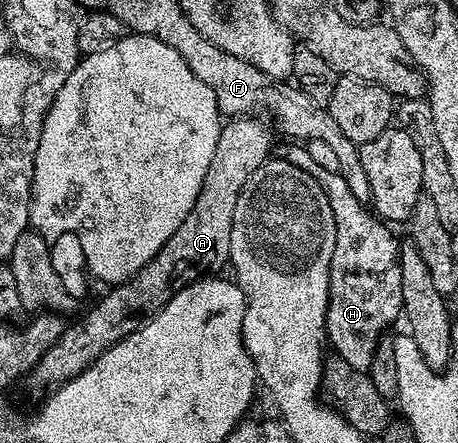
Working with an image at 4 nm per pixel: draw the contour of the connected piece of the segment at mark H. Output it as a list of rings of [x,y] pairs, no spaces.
[[[288,143],[282,153],[283,160],[294,163],[300,169],[309,170],[312,178],[318,183],[318,187],[322,187],[322,191],[326,191],[326,199],[330,199],[330,207],[334,211],[334,223],[336,224],[336,242],[334,243],[334,255],[330,259],[330,283],[328,284],[328,310],[326,311],[326,341],[329,346],[334,348],[335,356],[346,359],[346,363],[350,363],[350,367],[355,369],[363,369],[367,371],[372,362],[372,356],[376,350],[376,344],[381,341],[383,329],[388,329],[396,320],[401,320],[402,317],[402,271],[400,270],[400,246],[398,244],[398,237],[391,233],[389,226],[385,224],[381,218],[377,217],[375,212],[367,204],[360,202],[354,197],[353,192],[350,191],[345,179],[342,175],[334,171],[326,171],[322,167],[318,167],[314,163],[314,159],[310,159],[307,148],[300,143]]]

